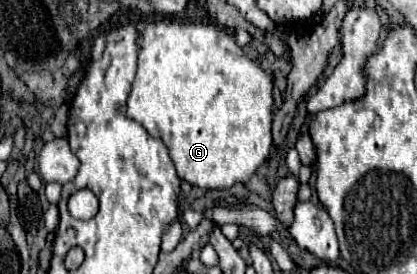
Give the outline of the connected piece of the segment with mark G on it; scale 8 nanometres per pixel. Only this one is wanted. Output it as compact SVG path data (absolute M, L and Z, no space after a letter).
M153 21L149 22L140 31L138 31L138 73L136 79L132 83L132 91L128 95L128 109L126 115L134 121L138 121L152 137L158 137L164 141L164 145L170 151L170 157L174 161L176 173L182 181L196 185L200 189L212 189L212 191L222 191L222 189L230 189L236 183L244 183L248 181L254 171L268 159L270 155L270 145L272 145L272 77L256 63L252 61L234 41L234 37L230 33L226 33L224 29L216 27L216 25L208 25L208 23L182 23L178 21Z

